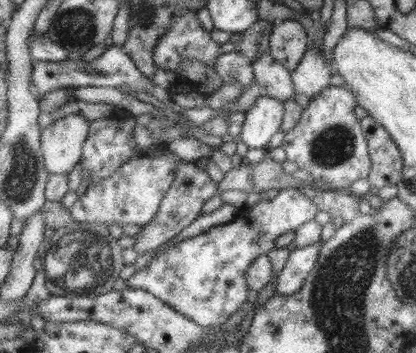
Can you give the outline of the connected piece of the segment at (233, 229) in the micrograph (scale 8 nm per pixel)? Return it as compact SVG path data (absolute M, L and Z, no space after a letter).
M280 189L273 199L255 202L253 207L249 206L246 210L238 211L231 221L210 227L194 237L179 241L166 251L157 253L145 268L135 271L126 283L160 298L165 305L172 306L201 327L218 327L235 311L239 311L247 301L247 292L250 289L247 287L245 276L253 260L258 255L269 253L274 248L275 239L279 235L295 231L300 225L313 220L317 211L313 201L304 194L303 190Z

